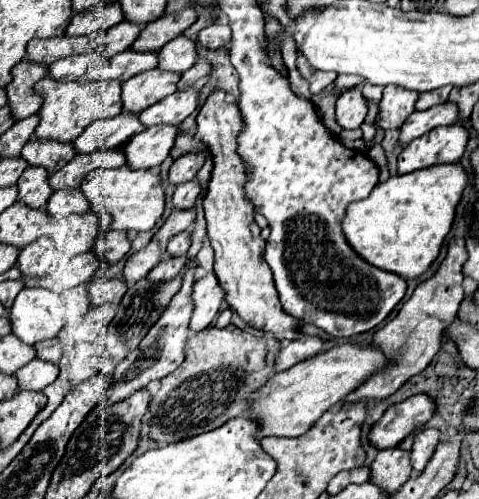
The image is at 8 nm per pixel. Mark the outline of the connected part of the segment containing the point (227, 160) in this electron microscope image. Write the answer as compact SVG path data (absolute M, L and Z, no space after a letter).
M214 90L200 108L196 122L196 138L204 140L214 156L214 170L208 184L208 194L204 198L204 212L208 238L216 258L214 274L220 282L220 288L224 290L224 300L228 302L230 310L234 310L248 326L270 332L276 340L294 340L296 332L300 330L300 322L294 316L288 316L278 300L272 270L262 258L266 242L262 240L260 228L254 222L254 206L248 196L244 196L244 162L236 152L240 110L232 98L226 100L222 90Z

